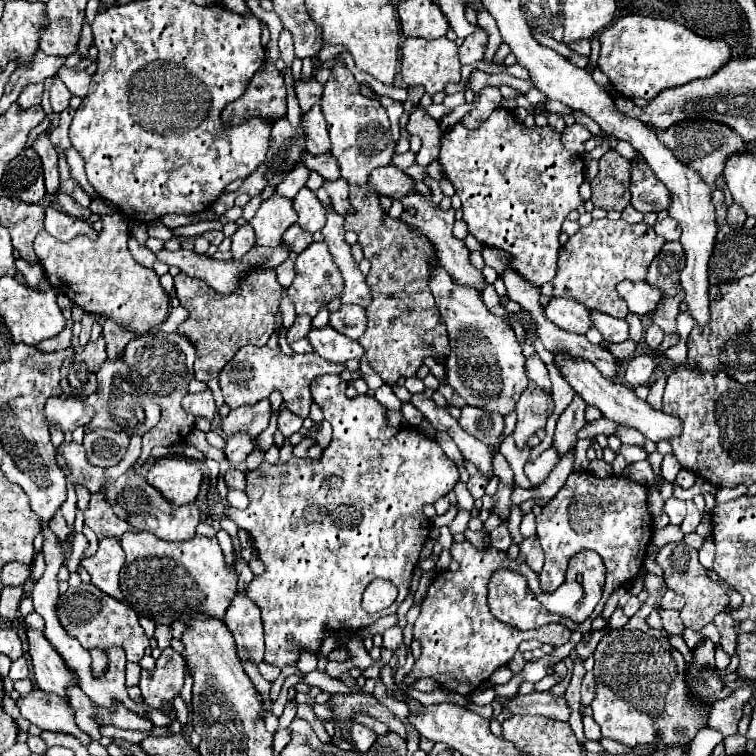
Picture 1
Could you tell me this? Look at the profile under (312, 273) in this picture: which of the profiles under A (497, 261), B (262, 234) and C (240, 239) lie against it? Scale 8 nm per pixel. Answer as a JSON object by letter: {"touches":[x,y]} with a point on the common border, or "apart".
{"A":"apart","B":"apart","C":"apart"}

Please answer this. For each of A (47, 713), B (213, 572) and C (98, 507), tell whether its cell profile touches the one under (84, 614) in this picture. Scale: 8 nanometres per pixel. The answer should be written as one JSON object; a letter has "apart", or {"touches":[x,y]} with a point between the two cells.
{"A":"apart","B":{"touches":[131,608]},"C":"apart"}

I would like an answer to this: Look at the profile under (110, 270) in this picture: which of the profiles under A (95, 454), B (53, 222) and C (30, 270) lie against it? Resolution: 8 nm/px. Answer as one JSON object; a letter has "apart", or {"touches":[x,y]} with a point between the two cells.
{"A":"apart","B":{"touches":[72,238]},"C":{"touches":[43,270]}}

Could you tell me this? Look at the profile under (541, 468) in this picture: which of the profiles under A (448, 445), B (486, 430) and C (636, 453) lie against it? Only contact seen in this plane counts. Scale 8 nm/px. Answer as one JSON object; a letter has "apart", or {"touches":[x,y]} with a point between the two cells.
{"A":"apart","B":"apart","C":"apart"}

